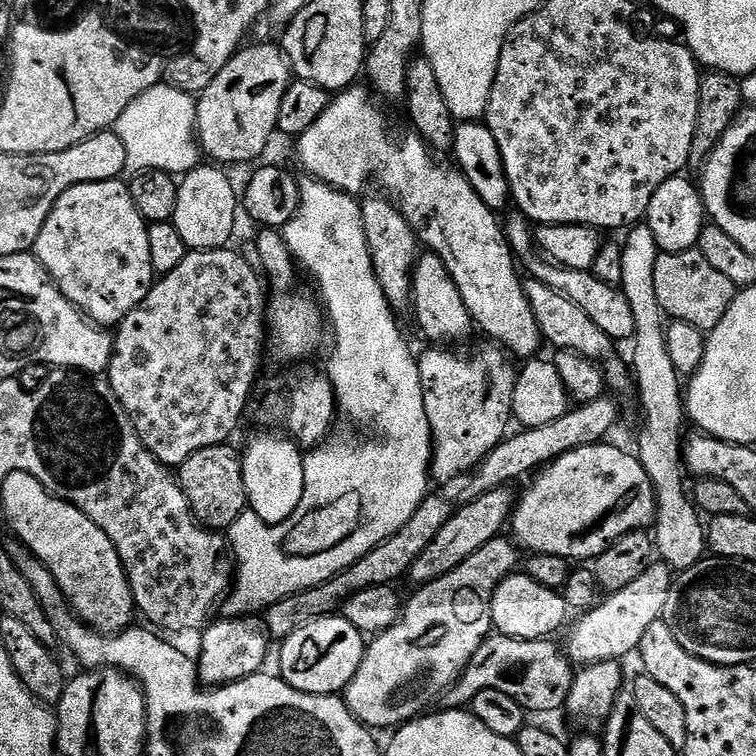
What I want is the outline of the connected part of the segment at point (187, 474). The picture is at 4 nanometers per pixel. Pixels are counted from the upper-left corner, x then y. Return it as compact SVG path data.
M227 443L203 448L198 450L198 454L190 454L190 458L179 465L180 488L186 494L186 502L197 524L205 528L227 530L248 508L246 482L242 478L244 458L239 447L232 447Z

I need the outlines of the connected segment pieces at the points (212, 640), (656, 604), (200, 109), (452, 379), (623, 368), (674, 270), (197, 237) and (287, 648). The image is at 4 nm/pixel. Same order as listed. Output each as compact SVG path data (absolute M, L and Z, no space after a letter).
M220 618L203 629L198 671L204 686L223 686L255 676L265 667L270 637L265 625L256 618Z
M652 562L645 572L630 582L630 586L605 595L596 607L587 609L581 615L584 617L573 626L566 643L568 659L573 665L583 666L594 662L623 661L624 656L631 652L633 655L639 649L642 634L646 634L648 627L654 626L654 622L661 619L673 579L674 573L667 564Z
M272 44L248 47L241 47L230 62L222 66L222 74L218 74L218 78L214 78L214 82L210 82L196 100L196 134L201 153L220 166L248 164L267 150L272 135L278 132L278 110L282 110L282 98L286 98L286 90L294 82L292 65L288 63L283 47L276 45L275 48Z
M485 343L485 348L477 350L473 356L454 351L448 346L432 346L429 352L420 352L420 377L424 391L426 418L430 418L432 431L432 463L430 472L443 482L451 482L467 472L473 471L509 435L508 423L513 423L514 386L517 365L512 365L509 353L495 343Z
M529 279L524 285L524 293L534 310L534 318L538 318L540 333L545 341L553 344L553 349L566 352L577 352L591 360L602 362L602 367L606 377L606 384L613 393L621 394L627 388L631 389L634 384L633 377L630 375L630 368L627 363L624 364L618 357L612 356L614 341L608 337L594 322L590 322L587 316L579 306L574 306L570 298L562 298L554 290L550 290L542 282Z
M698 250L661 252L658 262L654 262L654 294L658 294L661 312L672 320L690 322L690 326L705 334L722 322L722 314L730 310L730 302L734 302L737 291L734 282L714 270Z
M204 167L193 168L179 181L178 206L171 218L171 223L175 224L178 234L182 234L182 242L186 242L189 250L225 247L236 228L238 188L232 185L223 167Z
M323 616L314 622L306 622L306 626L294 630L294 634L279 645L278 675L294 690L315 696L335 696L343 693L358 672L358 666L362 666L365 647L365 633L359 632L345 616Z

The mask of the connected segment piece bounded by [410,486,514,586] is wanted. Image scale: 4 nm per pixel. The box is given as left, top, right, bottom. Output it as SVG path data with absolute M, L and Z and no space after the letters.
M508 486L495 488L482 494L477 500L459 505L456 513L450 518L450 522L446 522L446 526L442 526L442 530L438 530L438 538L434 538L434 542L430 542L430 546L426 546L426 550L422 550L422 554L414 562L410 573L413 585L428 584L431 580L437 580L450 574L450 570L462 566L462 562L466 562L466 558L470 558L470 554L474 554L474 550L482 550L482 546L486 546L486 542L497 539L503 533L500 531L503 528L505 531L512 519L514 507L512 490Z

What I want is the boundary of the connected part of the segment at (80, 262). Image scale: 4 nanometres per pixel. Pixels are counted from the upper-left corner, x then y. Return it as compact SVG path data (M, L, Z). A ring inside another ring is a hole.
M123 179L79 184L66 190L66 194L62 194L62 198L58 198L58 202L50 210L36 239L34 255L50 274L60 293L93 324L118 326L126 318L126 314L130 314L144 301L154 283L148 225L142 214L138 214L131 187Z

